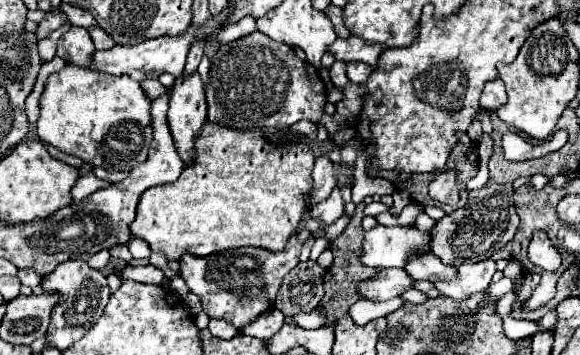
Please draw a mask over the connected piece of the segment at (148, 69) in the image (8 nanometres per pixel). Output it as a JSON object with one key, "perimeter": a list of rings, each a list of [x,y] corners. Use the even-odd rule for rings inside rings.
{"perimeter":[[[187,29],[187,33],[183,37],[157,37],[157,39],[143,41],[139,45],[115,45],[107,51],[95,51],[93,61],[91,61],[91,69],[101,71],[101,73],[109,73],[109,75],[127,73],[135,81],[159,79],[159,75],[165,71],[179,77],[179,73],[185,67],[185,57],[187,57],[189,45],[195,39],[195,35],[197,33],[193,29]]]}

